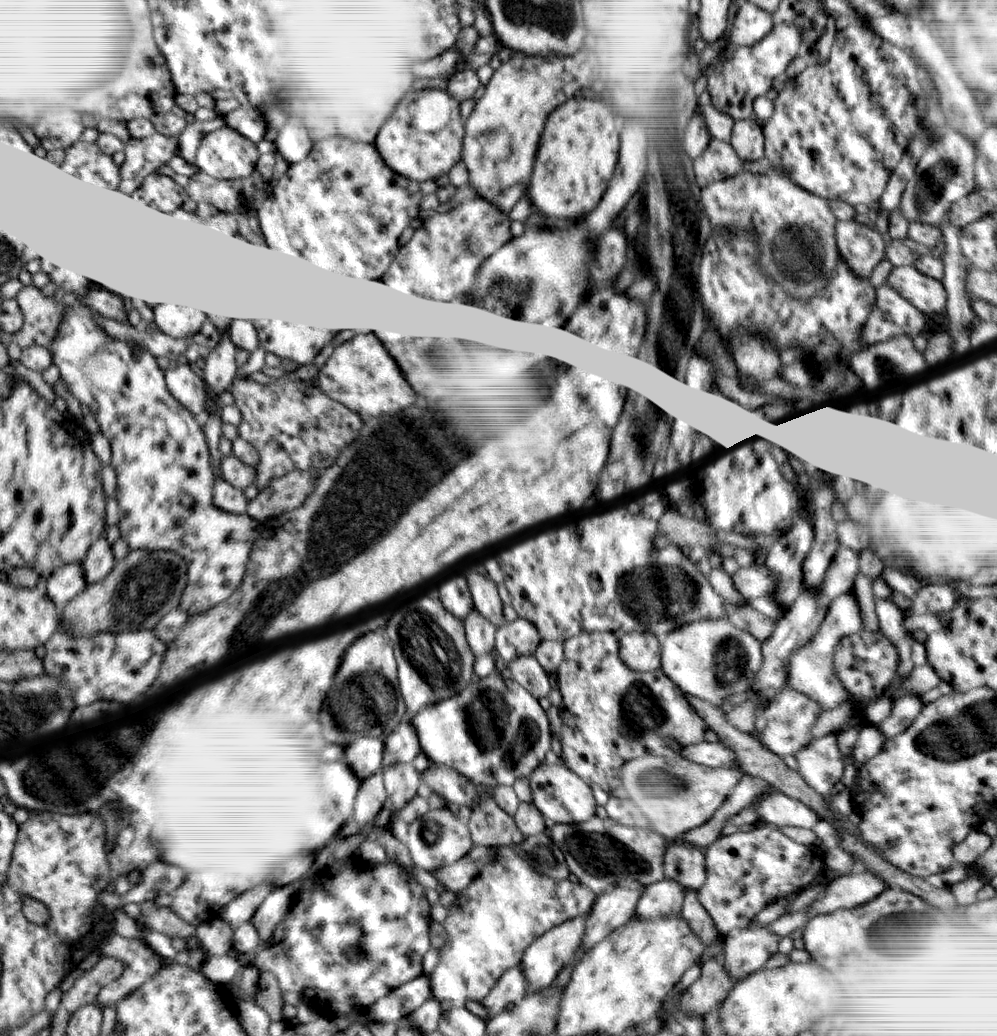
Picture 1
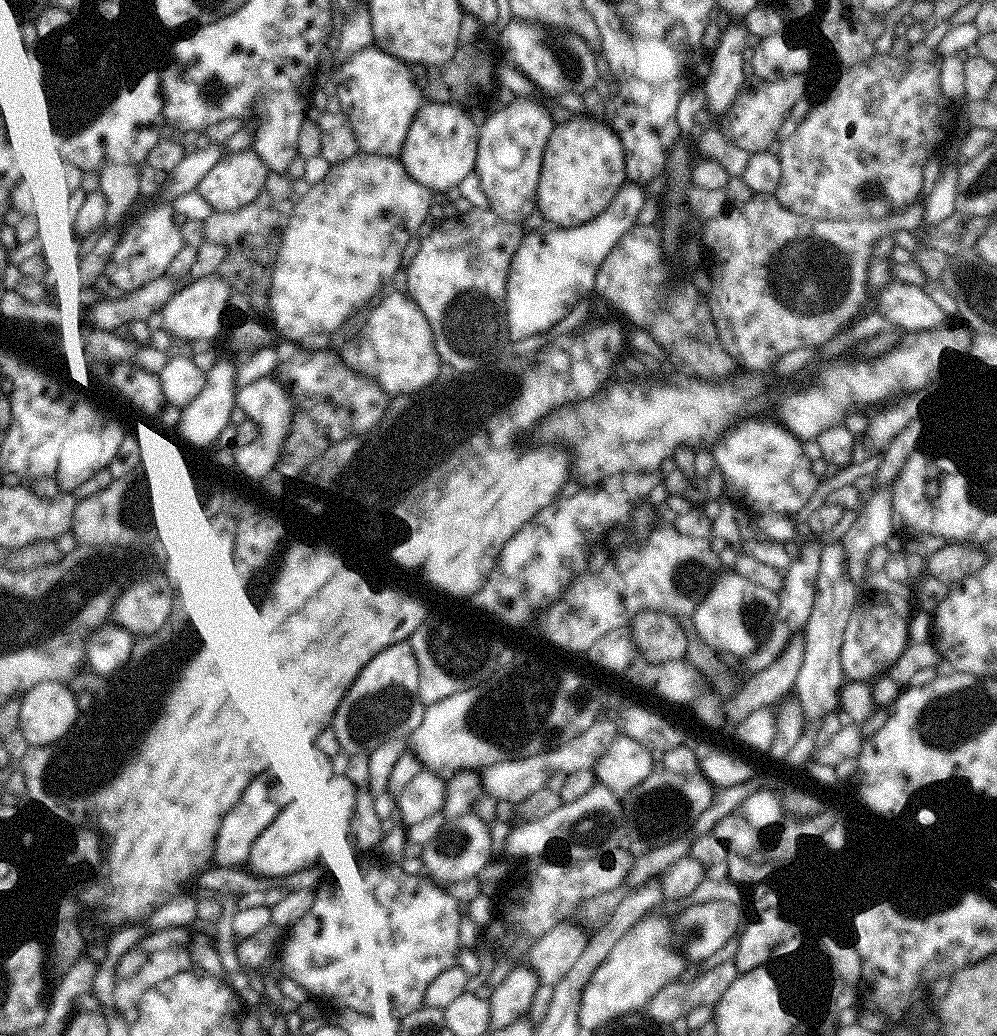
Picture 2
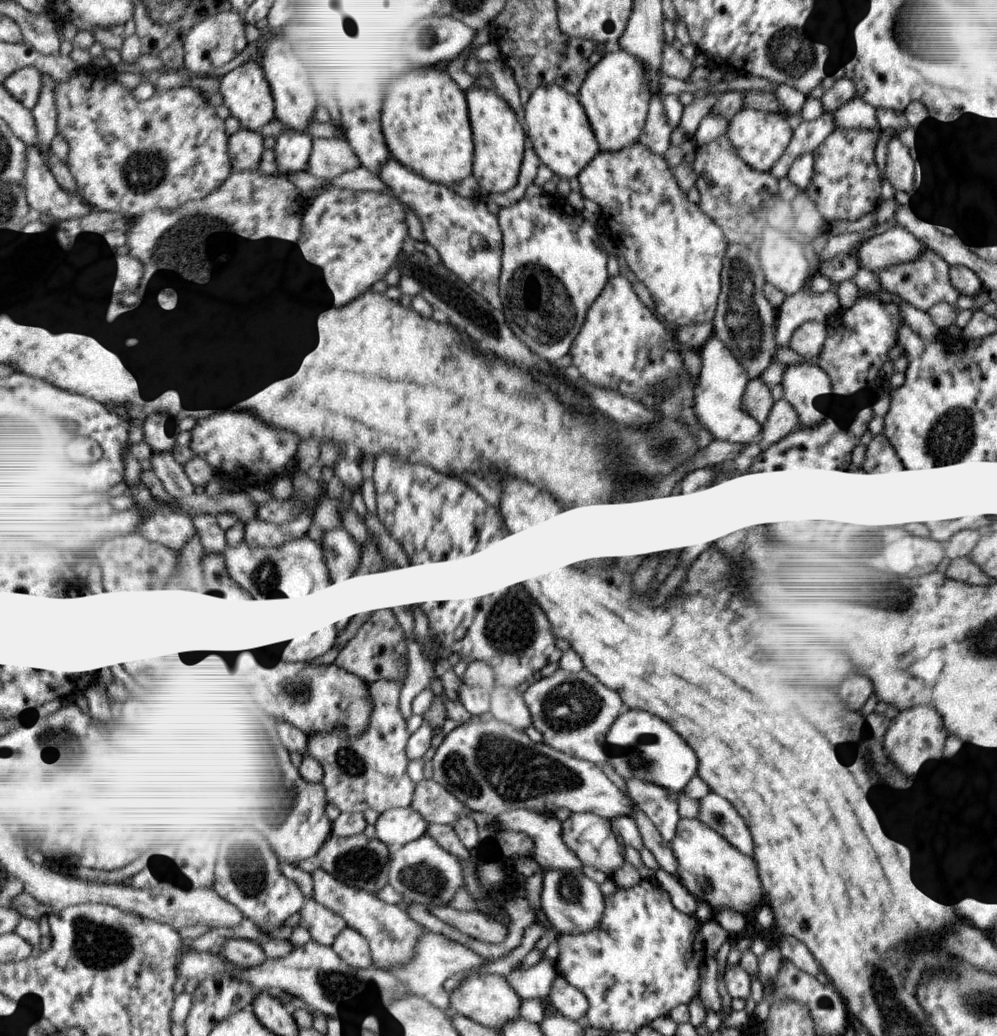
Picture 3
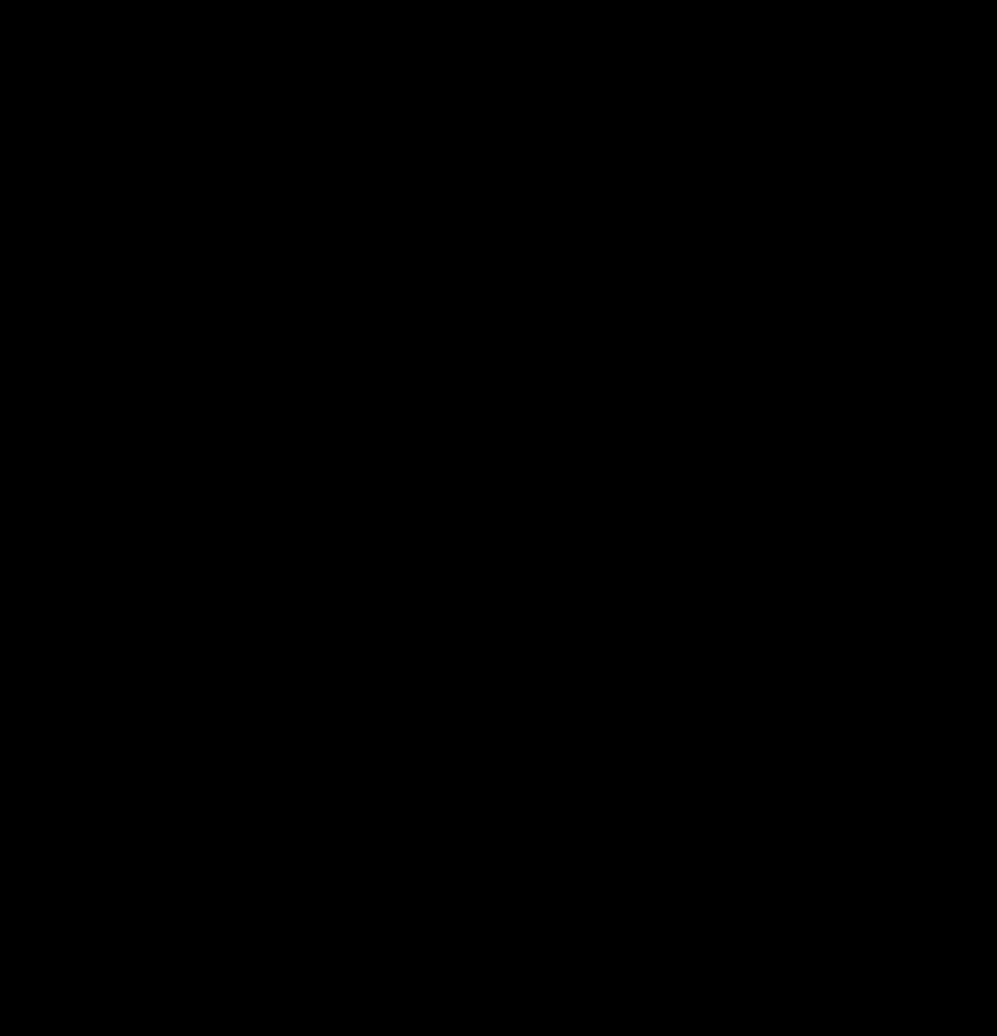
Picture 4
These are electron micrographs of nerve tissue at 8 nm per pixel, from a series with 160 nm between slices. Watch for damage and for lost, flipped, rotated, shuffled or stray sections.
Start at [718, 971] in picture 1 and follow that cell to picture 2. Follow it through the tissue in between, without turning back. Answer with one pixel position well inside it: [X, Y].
[678, 1000]

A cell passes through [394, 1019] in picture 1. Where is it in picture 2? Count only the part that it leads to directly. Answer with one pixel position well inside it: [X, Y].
[449, 986]

